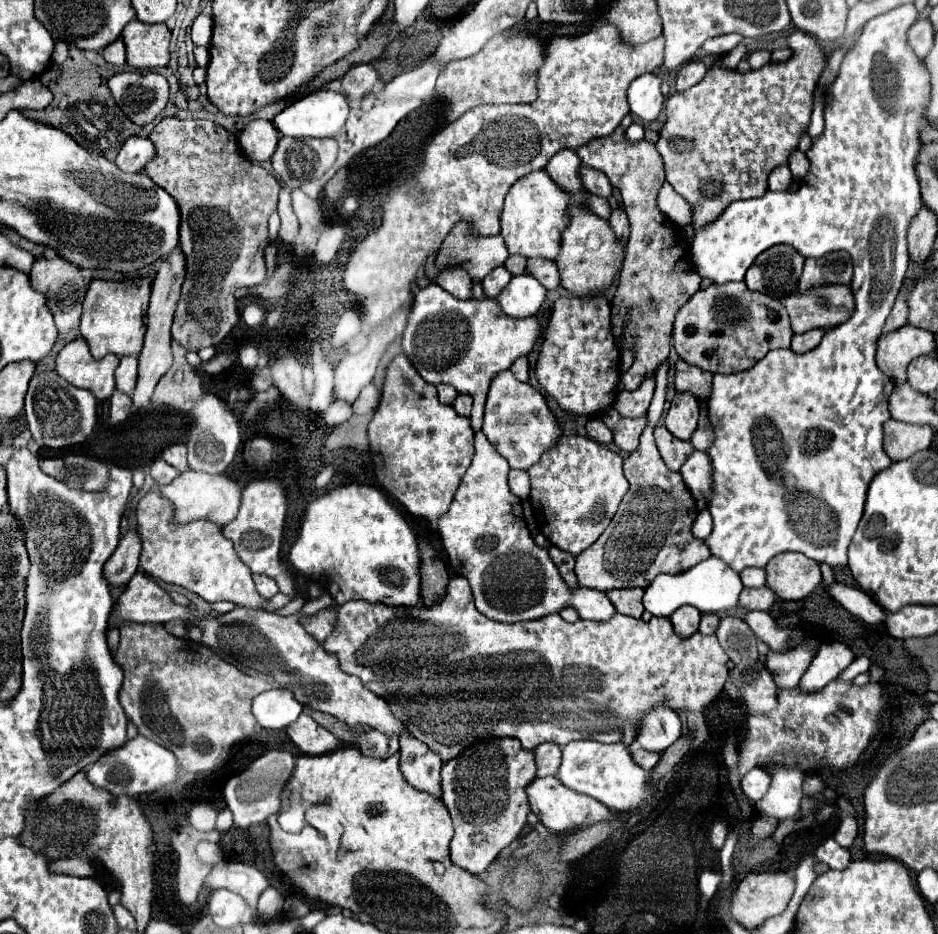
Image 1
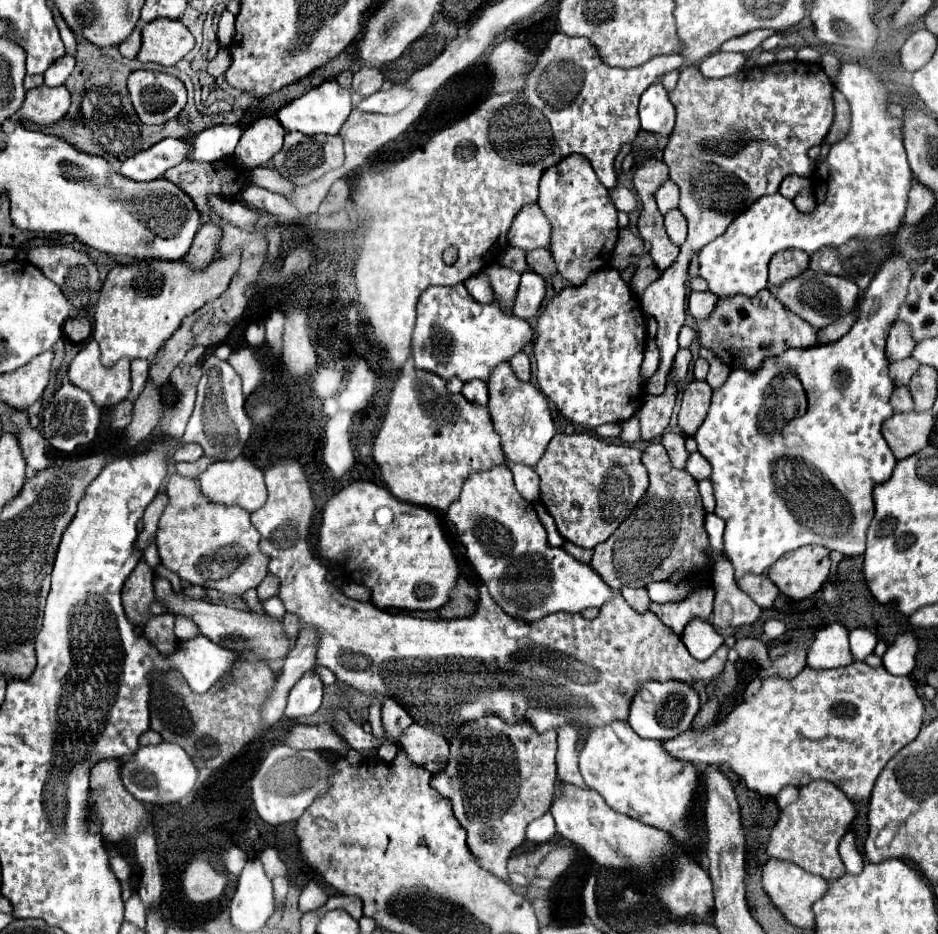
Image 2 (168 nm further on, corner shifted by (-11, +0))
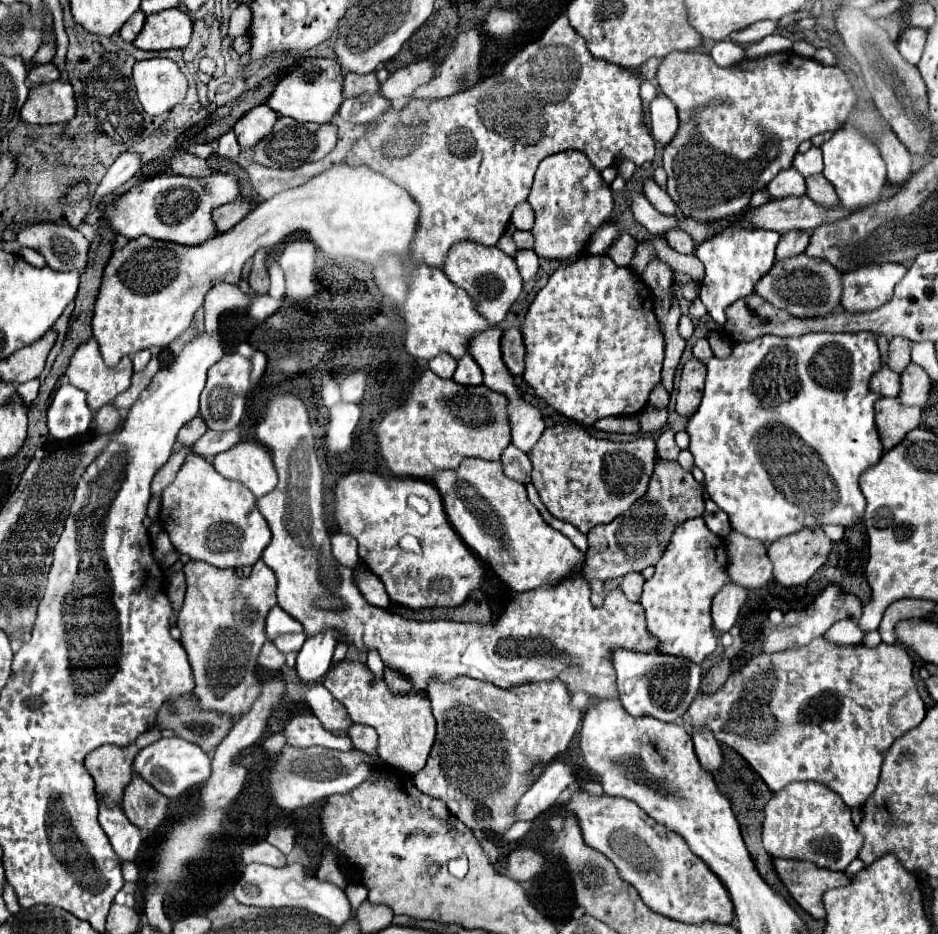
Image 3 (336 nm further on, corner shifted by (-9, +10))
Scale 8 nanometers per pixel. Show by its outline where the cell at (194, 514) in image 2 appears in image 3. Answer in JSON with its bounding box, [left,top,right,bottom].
[159,454,271,572]

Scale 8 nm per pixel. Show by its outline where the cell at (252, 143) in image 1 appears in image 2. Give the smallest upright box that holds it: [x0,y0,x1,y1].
[235,116,285,168]

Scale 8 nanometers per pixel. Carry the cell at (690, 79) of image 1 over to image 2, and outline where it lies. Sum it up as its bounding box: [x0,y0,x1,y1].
[699,52,747,78]

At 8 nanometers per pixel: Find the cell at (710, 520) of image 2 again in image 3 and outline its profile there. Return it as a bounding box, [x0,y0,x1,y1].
[703,500,731,538]

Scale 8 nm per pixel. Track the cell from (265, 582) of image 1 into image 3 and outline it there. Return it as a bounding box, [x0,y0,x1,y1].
[177,560,277,716]

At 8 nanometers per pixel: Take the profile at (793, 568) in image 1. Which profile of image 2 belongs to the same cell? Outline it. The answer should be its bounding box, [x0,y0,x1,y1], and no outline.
[767,546,831,600]

